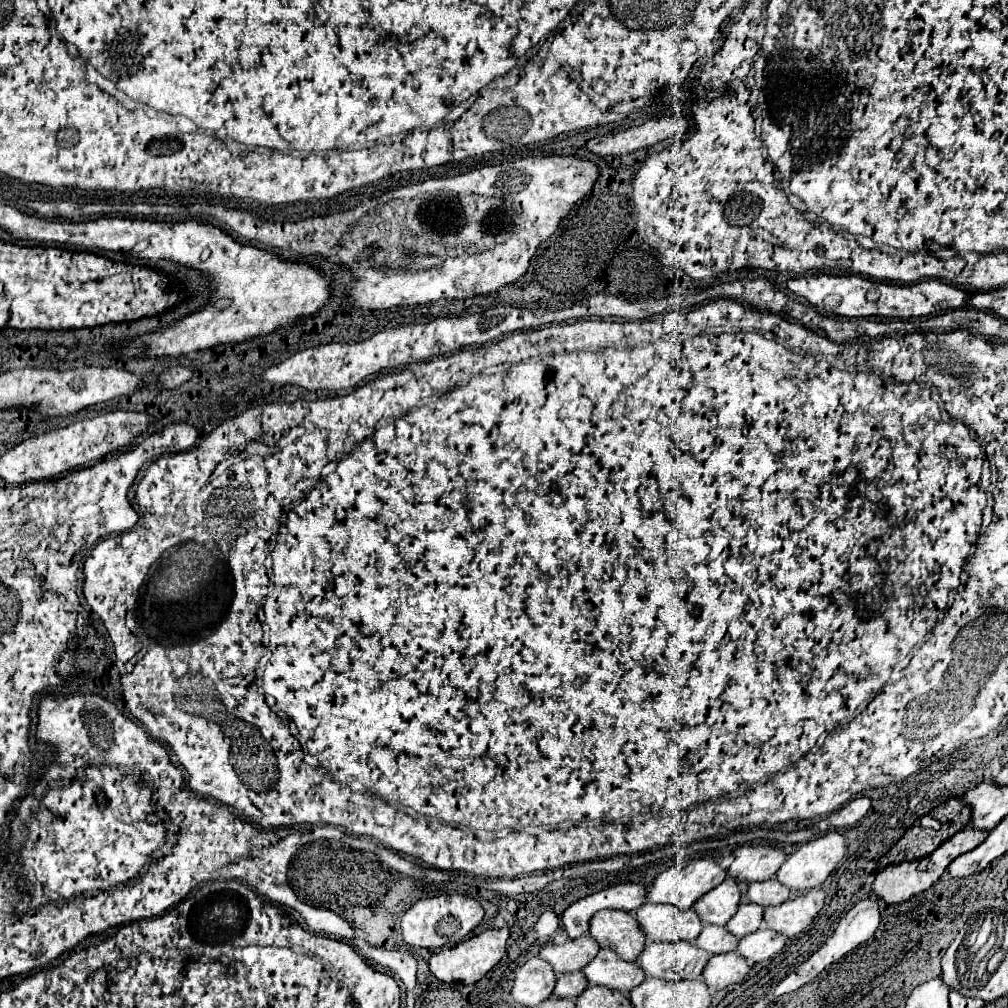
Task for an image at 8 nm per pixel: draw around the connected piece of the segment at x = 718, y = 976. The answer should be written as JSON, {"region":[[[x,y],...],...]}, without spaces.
{"region":[[[729,952],[729,954],[711,956],[703,970],[703,978],[705,978],[705,984],[709,986],[709,990],[717,992],[717,990],[725,990],[733,984],[741,984],[745,980],[747,972],[749,972],[747,960],[741,958],[737,952]]]}

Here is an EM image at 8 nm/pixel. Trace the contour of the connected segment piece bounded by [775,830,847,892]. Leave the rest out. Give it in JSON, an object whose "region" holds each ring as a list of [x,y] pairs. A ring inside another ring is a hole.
{"region":[[[835,830],[827,832],[787,856],[775,878],[787,888],[799,892],[819,888],[845,854],[845,838]]]}

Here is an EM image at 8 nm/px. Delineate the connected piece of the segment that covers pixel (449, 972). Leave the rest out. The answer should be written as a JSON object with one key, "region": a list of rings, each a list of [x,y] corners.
{"region":[[[499,928],[499,930],[485,930],[477,936],[473,936],[467,942],[461,942],[453,948],[445,948],[437,954],[433,954],[429,958],[429,970],[435,978],[439,978],[445,984],[451,982],[461,982],[461,984],[475,984],[479,982],[505,954],[505,942],[509,938],[509,930],[507,928]]]}

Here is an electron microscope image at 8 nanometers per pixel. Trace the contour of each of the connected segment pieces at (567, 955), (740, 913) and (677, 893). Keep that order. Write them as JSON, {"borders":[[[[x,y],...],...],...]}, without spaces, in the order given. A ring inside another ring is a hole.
{"borders":[[[[585,934],[581,938],[567,940],[563,946],[543,946],[539,956],[553,966],[555,974],[565,974],[581,970],[587,962],[595,958],[597,952],[599,944],[589,934]]],[[[741,904],[739,910],[731,916],[731,920],[727,922],[727,930],[737,936],[737,938],[743,938],[755,930],[761,928],[761,922],[763,922],[763,908],[757,906],[757,904]]],[[[693,860],[685,868],[669,868],[659,874],[647,892],[647,902],[673,904],[679,910],[689,910],[725,878],[727,872],[713,860]]]]}

